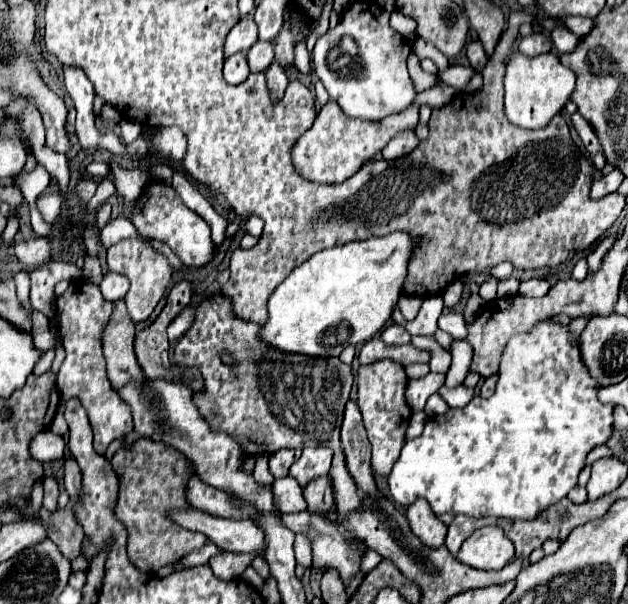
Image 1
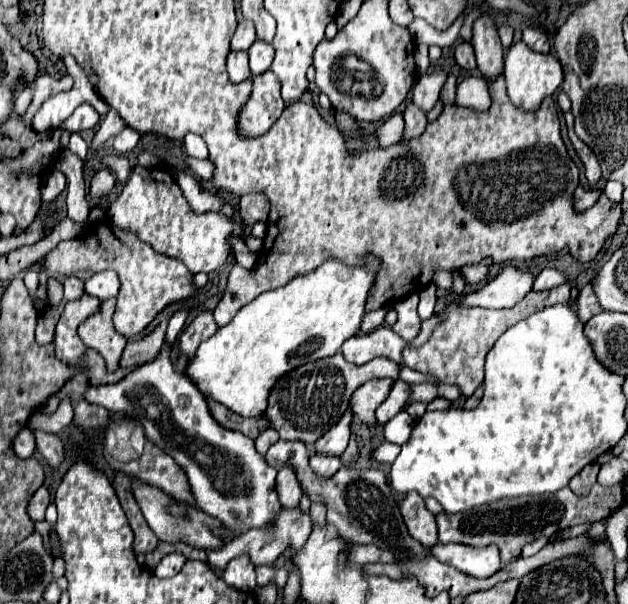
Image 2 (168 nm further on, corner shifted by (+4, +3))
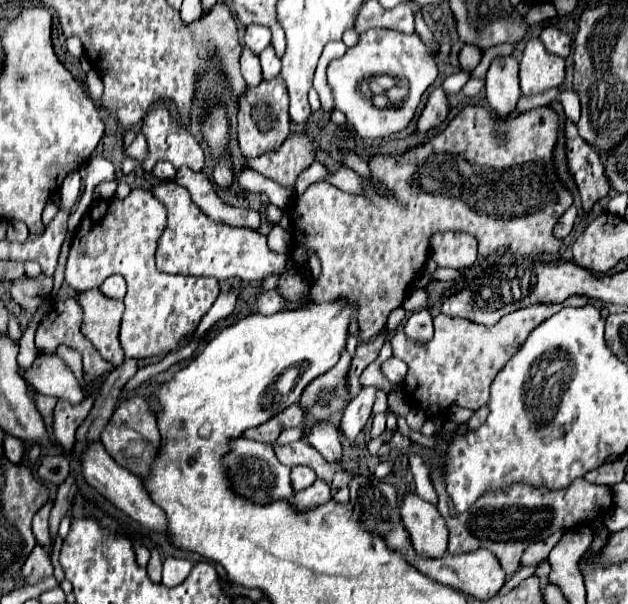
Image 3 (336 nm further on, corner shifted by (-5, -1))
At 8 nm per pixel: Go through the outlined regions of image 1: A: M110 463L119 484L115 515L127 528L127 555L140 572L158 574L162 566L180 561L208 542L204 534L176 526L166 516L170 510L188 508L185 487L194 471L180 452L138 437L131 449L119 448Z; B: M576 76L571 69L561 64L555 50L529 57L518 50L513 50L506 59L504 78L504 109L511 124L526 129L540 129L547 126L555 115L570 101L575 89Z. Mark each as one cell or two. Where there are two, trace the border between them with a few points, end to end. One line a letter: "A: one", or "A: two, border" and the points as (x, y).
A: one
B: one

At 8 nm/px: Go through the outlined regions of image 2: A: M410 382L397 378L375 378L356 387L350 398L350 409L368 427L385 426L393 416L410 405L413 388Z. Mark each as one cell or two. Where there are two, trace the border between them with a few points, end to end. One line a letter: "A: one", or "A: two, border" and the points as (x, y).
A: two, border (394, 383), (388, 395), (374, 411), (378, 423)

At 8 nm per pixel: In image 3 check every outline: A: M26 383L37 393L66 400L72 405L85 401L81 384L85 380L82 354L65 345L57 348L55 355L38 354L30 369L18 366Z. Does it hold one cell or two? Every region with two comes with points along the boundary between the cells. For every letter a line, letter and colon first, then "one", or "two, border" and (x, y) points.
A: two, border (55, 354), (64, 361), (74, 377), (81, 383)

